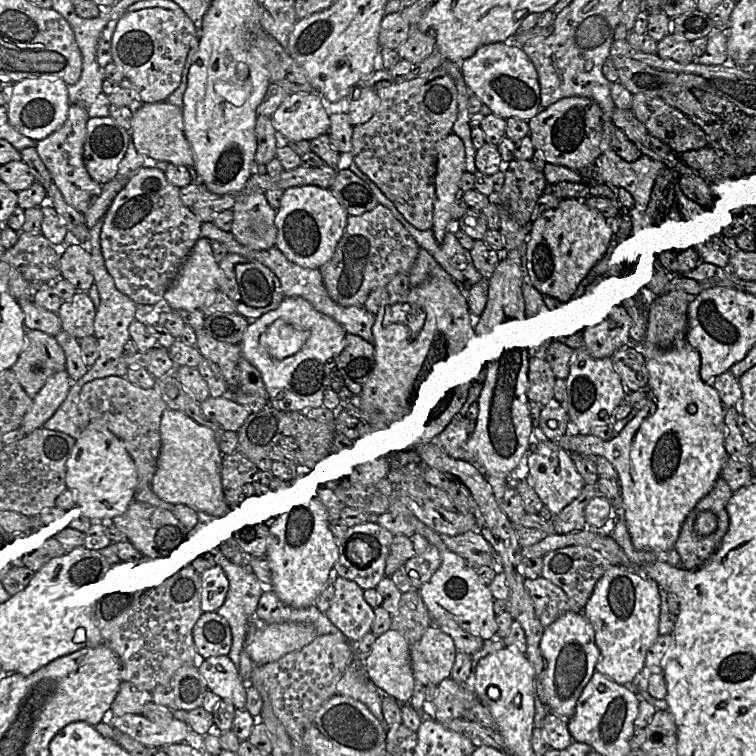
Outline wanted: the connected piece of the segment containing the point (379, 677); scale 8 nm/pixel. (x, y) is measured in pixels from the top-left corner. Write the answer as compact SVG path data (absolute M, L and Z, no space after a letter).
M390 629L376 639L370 655L365 659L366 673L372 683L384 695L391 696L400 704L410 702L416 683L412 671L410 648L411 645L401 633Z

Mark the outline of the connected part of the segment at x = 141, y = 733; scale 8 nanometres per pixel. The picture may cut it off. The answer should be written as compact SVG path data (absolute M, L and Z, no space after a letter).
M107 712L108 723L146 747L163 747L184 743L190 726L172 719L170 722L153 722L142 715L125 714L114 716Z

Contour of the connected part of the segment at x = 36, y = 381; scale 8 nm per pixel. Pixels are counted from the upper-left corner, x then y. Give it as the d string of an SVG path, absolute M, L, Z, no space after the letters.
M26 330L26 346L12 370L29 397L34 398L51 375L66 370L66 356L55 337Z

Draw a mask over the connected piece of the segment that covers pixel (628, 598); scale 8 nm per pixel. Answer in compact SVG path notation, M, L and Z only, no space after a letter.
M612 565L598 580L582 613L594 628L595 642L599 649L596 672L629 687L645 667L646 653L659 637L658 585L642 574Z

